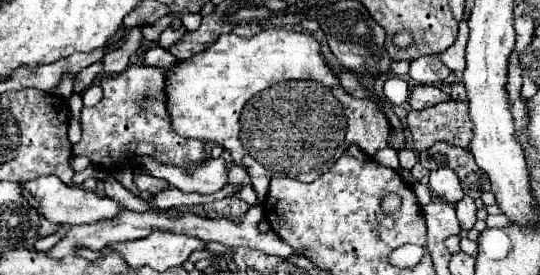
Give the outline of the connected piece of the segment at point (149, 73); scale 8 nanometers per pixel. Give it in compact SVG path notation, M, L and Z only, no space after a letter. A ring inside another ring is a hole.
M132 64L120 74L102 76L100 86L104 90L102 100L92 108L82 108L82 140L74 146L76 156L86 156L96 168L100 166L108 172L118 172L136 158L136 154L130 152L132 142L150 142L154 152L148 156L168 166L180 166L186 172L192 172L206 160L206 142L182 138L172 130L166 104L166 72L162 68ZM150 104L154 108L150 108Z

